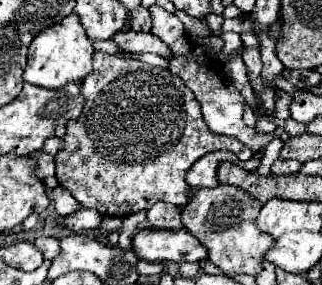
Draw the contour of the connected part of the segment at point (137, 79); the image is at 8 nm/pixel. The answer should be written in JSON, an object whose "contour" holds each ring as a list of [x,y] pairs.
{"contour":[[[102,51],[94,53],[92,73],[80,87],[86,99],[82,117],[66,125],[64,149],[54,157],[56,179],[80,203],[80,209],[96,209],[102,215],[132,215],[152,207],[158,201],[184,207],[190,199],[190,185],[186,183],[188,169],[206,153],[226,149],[240,161],[248,161],[254,153],[238,139],[216,135],[208,129],[202,117],[200,103],[180,77],[134,59],[120,59]]]}

